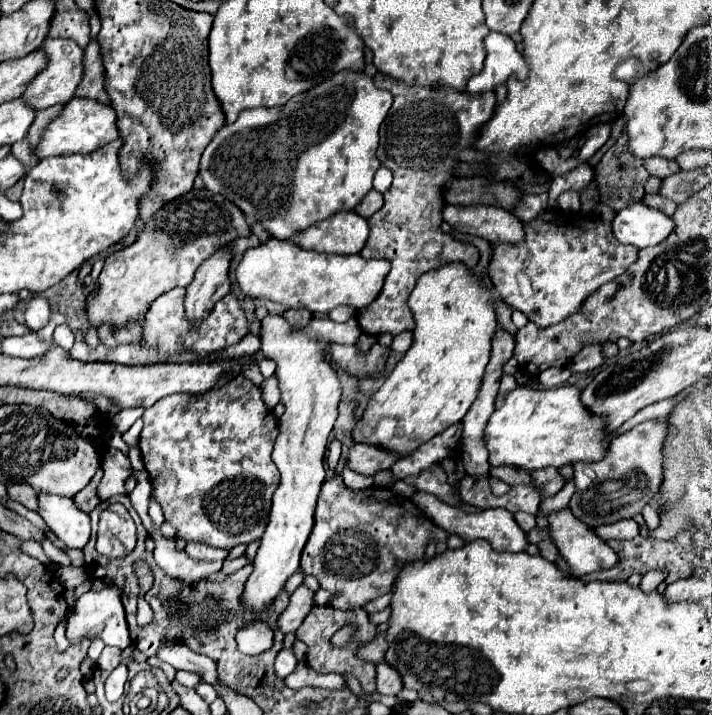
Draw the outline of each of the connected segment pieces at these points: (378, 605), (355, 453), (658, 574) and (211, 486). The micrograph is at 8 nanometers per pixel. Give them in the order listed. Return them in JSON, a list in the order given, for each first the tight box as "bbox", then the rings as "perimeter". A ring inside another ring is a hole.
[{"bbox":[365,592,393,614],"perimeter":[[[390,592],[386,595],[383,595],[382,597],[379,597],[379,598],[376,598],[375,600],[370,601],[365,605],[365,610],[369,614],[372,614],[385,609],[389,605],[392,595],[393,594]]]},{"bbox":[344,444,394,476],"perimeter":[[[354,444],[344,458],[344,464],[362,476],[374,476],[380,470],[390,470],[394,462],[394,454],[368,444]]]},{"bbox":[640,570,666,590],"perimeter":[[[650,570],[642,576],[642,582],[640,582],[640,588],[642,590],[656,590],[660,582],[664,582],[666,578],[666,570]]]},{"bbox":[140,376,278,548],"perimeter":[[[236,376],[230,384],[224,384],[222,388],[210,390],[206,396],[178,396],[178,394],[174,394],[174,396],[166,396],[166,398],[158,400],[154,406],[146,408],[144,428],[140,432],[140,450],[142,450],[144,466],[146,466],[150,480],[152,480],[152,488],[154,488],[152,496],[162,506],[166,520],[176,528],[176,532],[184,540],[196,540],[196,542],[210,544],[216,548],[234,548],[238,544],[250,544],[252,540],[262,538],[262,532],[266,530],[266,524],[268,524],[270,496],[274,494],[274,488],[278,486],[278,468],[270,458],[276,436],[278,436],[278,420],[274,418],[272,410],[266,408],[264,400],[262,400],[262,392],[254,384],[250,384],[250,380],[246,380],[244,376]]]}]

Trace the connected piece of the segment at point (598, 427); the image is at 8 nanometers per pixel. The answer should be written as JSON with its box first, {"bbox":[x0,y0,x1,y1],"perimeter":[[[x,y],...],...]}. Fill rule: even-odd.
{"bbox":[484,384,608,470],"perimeter":[[[564,384],[556,388],[530,388],[530,386],[518,386],[512,392],[498,394],[494,404],[494,416],[490,416],[484,432],[484,444],[490,452],[488,462],[492,466],[520,466],[524,470],[538,470],[546,466],[562,468],[566,464],[576,462],[594,462],[602,460],[602,454],[608,450],[606,442],[608,432],[604,432],[604,418],[594,416],[588,412],[580,402],[580,390],[576,386]]]}

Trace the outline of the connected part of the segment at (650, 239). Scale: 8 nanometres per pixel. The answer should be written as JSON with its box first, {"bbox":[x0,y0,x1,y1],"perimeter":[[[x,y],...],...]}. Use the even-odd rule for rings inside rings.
{"bbox":[612,204,674,248],"perimeter":[[[630,204],[616,214],[612,230],[622,244],[646,248],[664,242],[674,230],[674,220],[650,206]]]}

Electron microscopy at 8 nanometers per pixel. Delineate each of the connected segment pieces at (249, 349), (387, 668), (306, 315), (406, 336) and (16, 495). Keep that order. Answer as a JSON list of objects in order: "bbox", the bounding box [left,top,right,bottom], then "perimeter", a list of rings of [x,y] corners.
[{"bbox":[214,334,260,358],"perimeter":[[[246,334],[234,348],[226,348],[226,352],[214,354],[216,358],[240,358],[240,356],[254,356],[260,348],[260,340],[254,334]]]},{"bbox":[378,662,402,696],"perimeter":[[[380,662],[378,666],[378,694],[388,694],[388,696],[396,696],[402,690],[402,678],[400,674],[388,664],[388,662]]]},{"bbox":[284,308,310,328],"perimeter":[[[292,308],[292,310],[288,310],[286,314],[284,314],[284,318],[294,326],[294,328],[302,328],[302,326],[306,326],[308,322],[310,322],[310,312],[306,310],[306,308]]]},{"bbox":[391,331,413,353],"perimeter":[[[405,331],[393,338],[391,350],[405,353],[411,346],[413,341],[413,334],[411,331]]]},{"bbox":[6,484,38,510],"perimeter":[[[10,484],[10,486],[6,486],[6,490],[8,490],[10,500],[24,504],[28,510],[38,508],[38,492],[34,488],[30,488],[28,484]]]}]

